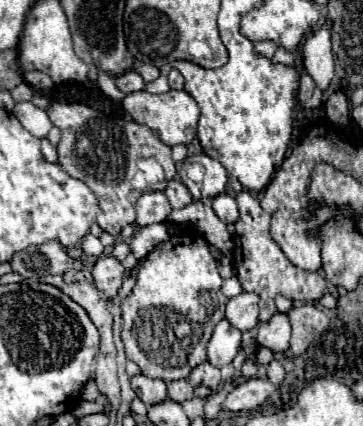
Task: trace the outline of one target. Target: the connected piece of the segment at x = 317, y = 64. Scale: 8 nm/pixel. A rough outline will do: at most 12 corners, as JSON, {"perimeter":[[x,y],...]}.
{"perimeter":[[330,22],[304,42],[302,60],[316,88],[334,78]]}

